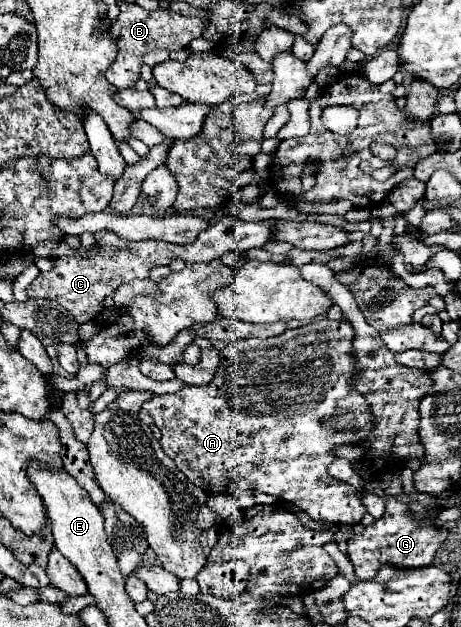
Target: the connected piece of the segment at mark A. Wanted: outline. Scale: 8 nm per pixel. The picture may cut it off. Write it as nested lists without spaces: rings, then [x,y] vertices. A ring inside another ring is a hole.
[[[325,316],[299,330],[285,330],[275,338],[239,340],[221,350],[221,362],[209,384],[185,386],[177,394],[153,394],[141,410],[145,410],[161,430],[163,452],[175,460],[179,470],[195,486],[207,490],[207,494],[225,492],[237,496],[241,490],[253,488],[299,506],[313,520],[357,524],[367,512],[361,502],[364,489],[339,483],[327,474],[327,464],[334,459],[336,446],[357,446],[371,434],[371,412],[367,410],[367,402],[351,388],[355,370],[351,340],[353,328],[347,320],[331,320]],[[347,426],[359,426],[355,436]]]

